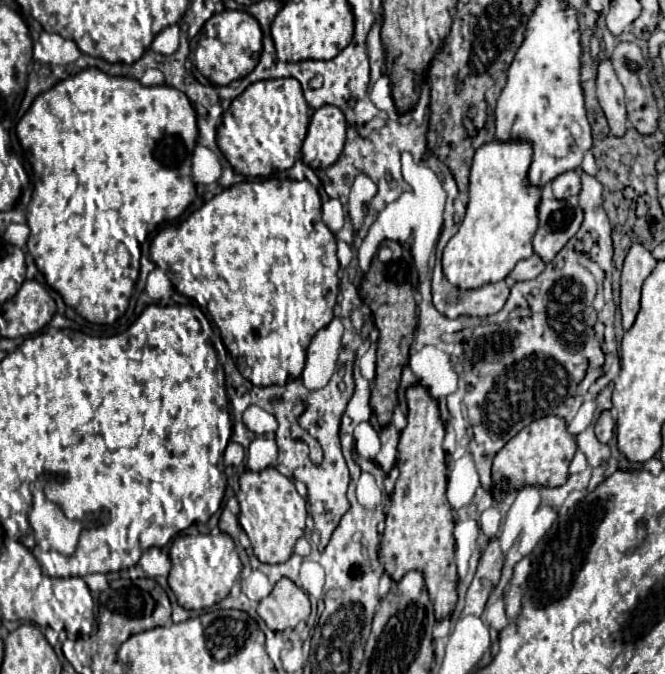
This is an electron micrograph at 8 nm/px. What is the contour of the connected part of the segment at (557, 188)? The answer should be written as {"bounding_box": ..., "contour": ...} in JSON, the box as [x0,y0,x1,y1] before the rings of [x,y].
{"bounding_box":[551,171,581,199],"contour":[[[567,171],[559,177],[555,177],[551,185],[553,185],[555,199],[569,199],[569,197],[579,195],[579,191],[581,191],[581,181],[579,181],[577,171]]]}

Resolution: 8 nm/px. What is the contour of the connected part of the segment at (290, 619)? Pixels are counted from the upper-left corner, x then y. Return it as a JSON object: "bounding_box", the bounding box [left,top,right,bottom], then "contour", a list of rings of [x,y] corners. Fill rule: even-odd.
{"bounding_box":[257,577,311,631],"contour":[[[283,577],[273,591],[261,599],[257,613],[271,631],[283,631],[305,621],[311,613],[311,603],[301,587]]]}

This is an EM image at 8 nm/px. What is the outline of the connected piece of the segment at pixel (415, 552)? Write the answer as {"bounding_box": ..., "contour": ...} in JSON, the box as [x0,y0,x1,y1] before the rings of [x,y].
{"bounding_box":[379,385,457,621],"contour":[[[421,385],[407,389],[407,427],[401,431],[397,447],[399,477],[389,499],[385,515],[385,531],[381,535],[379,559],[385,573],[399,581],[407,571],[419,571],[425,579],[427,593],[435,607],[437,621],[451,615],[457,601],[457,567],[455,567],[455,537],[453,511],[445,497],[447,465],[443,451],[445,427],[439,419],[437,401]]]}

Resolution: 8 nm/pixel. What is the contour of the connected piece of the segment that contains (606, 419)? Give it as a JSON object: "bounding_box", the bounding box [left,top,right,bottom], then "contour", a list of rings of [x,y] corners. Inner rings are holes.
{"bounding_box":[595,411,615,443],"contour":[[[603,411],[599,417],[597,417],[597,423],[595,423],[595,435],[601,443],[607,443],[613,435],[613,427],[615,427],[615,421],[611,419],[611,413],[609,411]]]}

